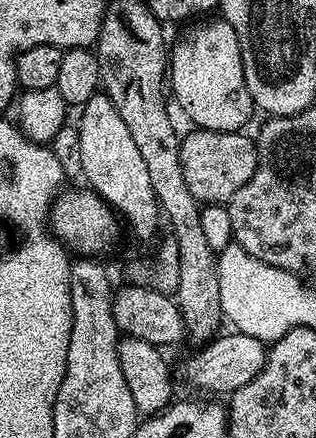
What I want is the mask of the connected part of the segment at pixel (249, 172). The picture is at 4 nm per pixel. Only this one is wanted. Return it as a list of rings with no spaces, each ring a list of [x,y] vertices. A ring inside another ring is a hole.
[[[190,129],[191,131],[183,135],[181,139],[181,148],[179,149],[179,161],[183,167],[183,181],[187,181],[187,189],[191,189],[191,197],[197,199],[201,205],[225,205],[228,204],[229,198],[251,177],[257,168],[257,144],[252,138],[249,139],[245,133],[238,131],[208,131],[202,129]]]

